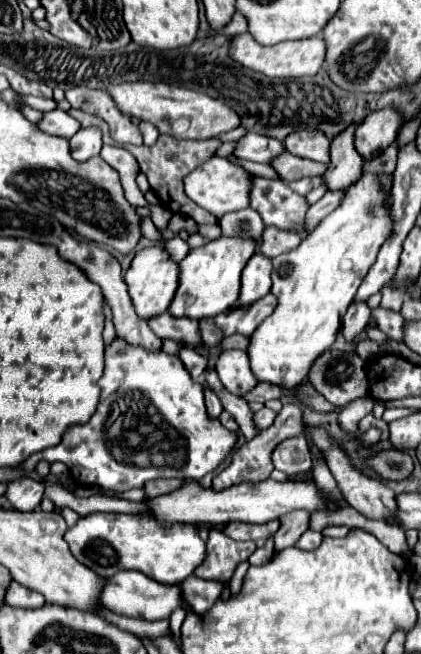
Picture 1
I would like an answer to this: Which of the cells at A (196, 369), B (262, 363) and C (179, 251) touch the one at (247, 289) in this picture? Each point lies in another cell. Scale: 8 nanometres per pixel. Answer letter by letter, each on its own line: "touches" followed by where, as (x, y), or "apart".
A: apart
B: touches (270, 275)
C: apart

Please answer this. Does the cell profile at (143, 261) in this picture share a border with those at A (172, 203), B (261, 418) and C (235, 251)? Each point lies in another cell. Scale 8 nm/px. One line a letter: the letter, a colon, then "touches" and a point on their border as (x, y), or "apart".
A: apart
B: apart
C: touches (178, 284)

